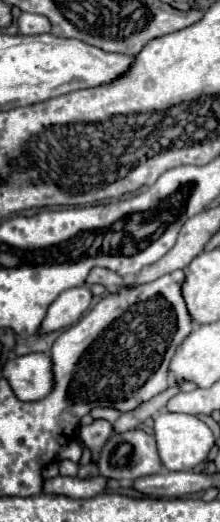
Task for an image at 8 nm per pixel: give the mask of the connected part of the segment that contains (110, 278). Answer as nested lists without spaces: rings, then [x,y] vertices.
[[[93,268],[91,272],[89,272],[89,276],[87,276],[87,280],[85,280],[85,284],[103,284],[105,288],[113,288],[113,286],[117,286],[117,284],[123,284],[123,278],[121,276],[117,276],[115,272],[111,272],[111,270],[107,270],[107,268]]]

